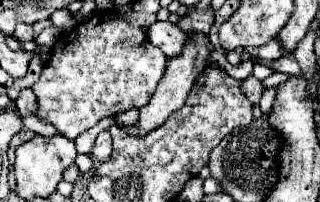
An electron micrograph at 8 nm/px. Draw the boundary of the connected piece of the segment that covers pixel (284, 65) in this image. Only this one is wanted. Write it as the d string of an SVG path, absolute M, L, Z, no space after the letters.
M292 54L287 55L285 57L280 57L277 60L266 60L266 59L261 59L259 57L255 57L257 63L272 67L276 69L277 72L282 72L282 73L287 73L287 74L292 74L294 76L300 76L302 75L302 71L300 70L300 66L297 63L296 59L293 56L292 59Z

